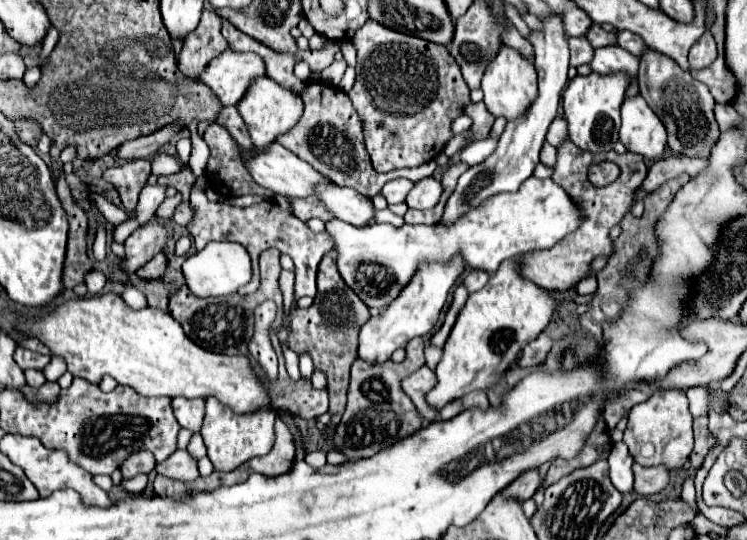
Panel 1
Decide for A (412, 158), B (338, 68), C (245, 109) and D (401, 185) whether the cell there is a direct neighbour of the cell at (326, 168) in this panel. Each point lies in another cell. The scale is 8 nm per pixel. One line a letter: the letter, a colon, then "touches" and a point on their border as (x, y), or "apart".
A: touches (363, 135)
B: touches (329, 83)
C: touches (298, 120)
D: touches (385, 183)

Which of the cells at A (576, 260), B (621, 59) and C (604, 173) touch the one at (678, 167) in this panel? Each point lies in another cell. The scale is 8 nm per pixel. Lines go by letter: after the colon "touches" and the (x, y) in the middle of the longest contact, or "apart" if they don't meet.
A: touches (645, 177)
B: apart
C: apart

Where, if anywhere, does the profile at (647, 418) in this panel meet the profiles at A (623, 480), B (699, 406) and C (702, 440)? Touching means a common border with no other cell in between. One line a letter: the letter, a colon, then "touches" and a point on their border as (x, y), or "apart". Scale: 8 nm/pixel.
A: touches (628, 451)
B: touches (688, 405)
C: touches (693, 438)

